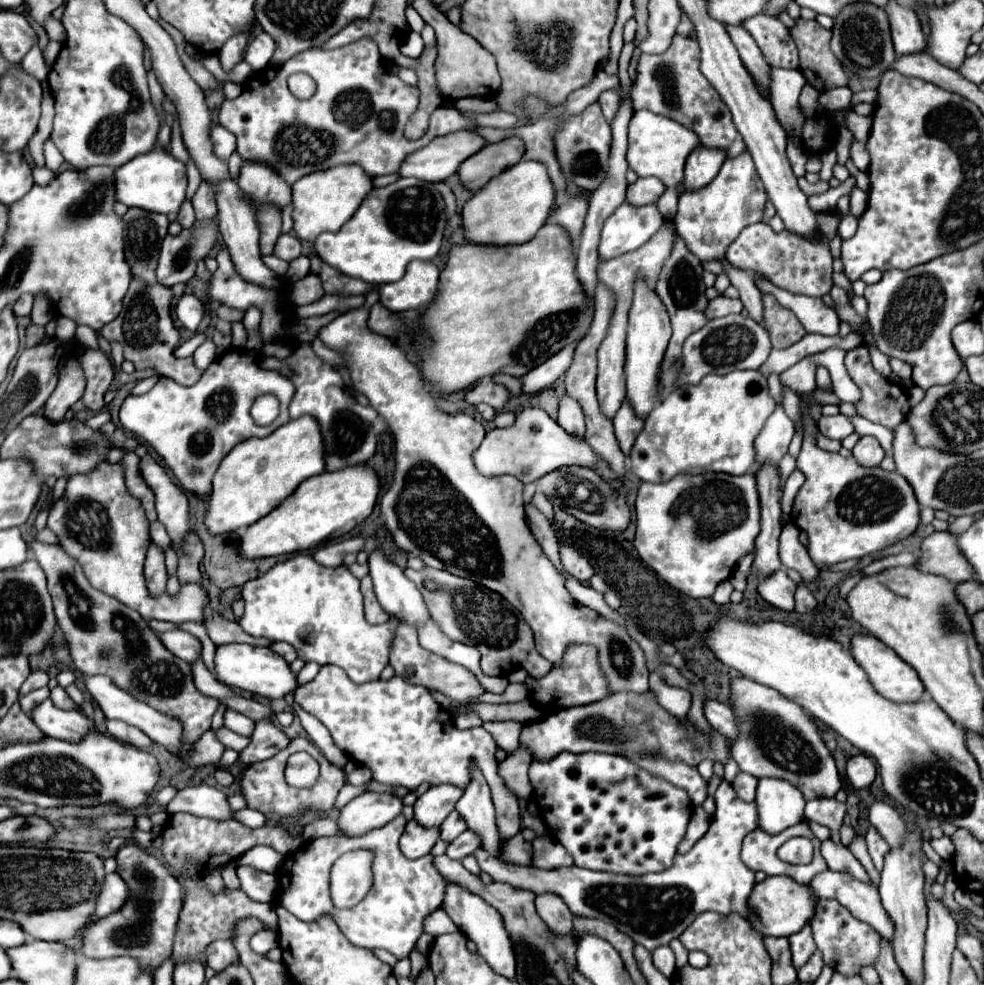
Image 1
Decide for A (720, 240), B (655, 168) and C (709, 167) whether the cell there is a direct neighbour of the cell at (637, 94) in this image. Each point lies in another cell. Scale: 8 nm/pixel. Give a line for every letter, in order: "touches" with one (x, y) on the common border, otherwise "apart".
A: touches (737, 154)
B: touches (672, 120)
C: touches (716, 146)

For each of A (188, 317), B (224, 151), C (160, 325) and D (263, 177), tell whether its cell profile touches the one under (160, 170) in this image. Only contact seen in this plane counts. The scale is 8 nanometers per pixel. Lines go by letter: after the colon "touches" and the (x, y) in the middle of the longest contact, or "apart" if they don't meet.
A: apart
B: apart
C: touches (148, 210)
D: apart

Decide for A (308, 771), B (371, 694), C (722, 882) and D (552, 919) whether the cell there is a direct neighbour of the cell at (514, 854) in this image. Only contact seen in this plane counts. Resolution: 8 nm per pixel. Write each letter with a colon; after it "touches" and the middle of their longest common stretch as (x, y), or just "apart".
A: apart
B: touches (512, 836)
C: touches (513, 863)
D: apart

